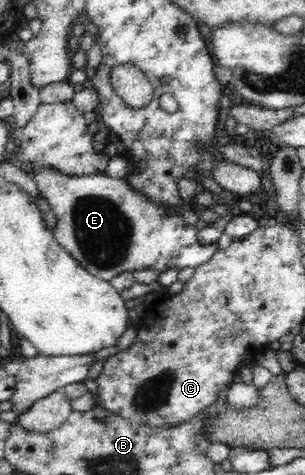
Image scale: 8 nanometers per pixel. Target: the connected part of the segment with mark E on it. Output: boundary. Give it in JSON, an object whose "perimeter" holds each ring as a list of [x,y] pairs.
{"perimeter":[[[44,169],[44,171],[32,171],[32,178],[35,180],[35,184],[38,186],[38,189],[41,191],[41,194],[50,203],[51,209],[52,211],[54,211],[54,214],[57,217],[56,227],[52,231],[54,233],[54,238],[58,241],[58,244],[60,244],[61,247],[64,248],[65,251],[68,252],[70,255],[73,255],[73,258],[78,261],[78,264],[84,267],[91,275],[97,276],[99,279],[104,279],[106,282],[110,282],[110,279],[112,279],[112,277],[116,277],[116,275],[120,275],[120,273],[133,273],[134,271],[141,271],[142,269],[154,269],[155,271],[158,271],[160,273],[164,271],[170,271],[170,269],[174,269],[174,267],[180,270],[188,267],[195,268],[197,270],[198,267],[204,266],[206,263],[208,263],[210,261],[210,258],[212,258],[214,253],[216,253],[216,245],[202,245],[202,243],[198,243],[198,239],[196,239],[197,225],[195,225],[195,227],[190,227],[190,225],[184,225],[184,221],[182,221],[183,217],[180,217],[180,215],[176,215],[176,213],[170,213],[168,209],[162,209],[162,207],[158,207],[158,204],[164,203],[156,203],[156,201],[153,201],[150,196],[145,195],[145,192],[142,192],[141,190],[136,190],[136,188],[132,186],[132,182],[130,182],[130,180],[128,179],[108,177],[107,175],[104,175],[103,172],[99,173],[98,175],[81,175],[81,177],[67,177],[67,175],[59,175],[59,173],[55,173],[55,171],[49,171],[49,169]]]}

